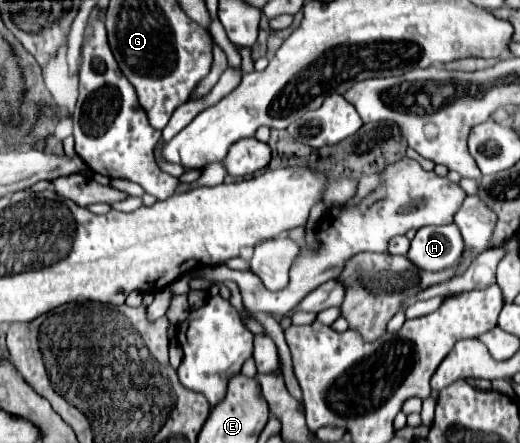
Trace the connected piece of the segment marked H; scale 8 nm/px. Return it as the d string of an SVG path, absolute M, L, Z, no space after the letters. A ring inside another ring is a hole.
M456 224L420 228L408 250L408 260L426 272L452 268L464 250Z

